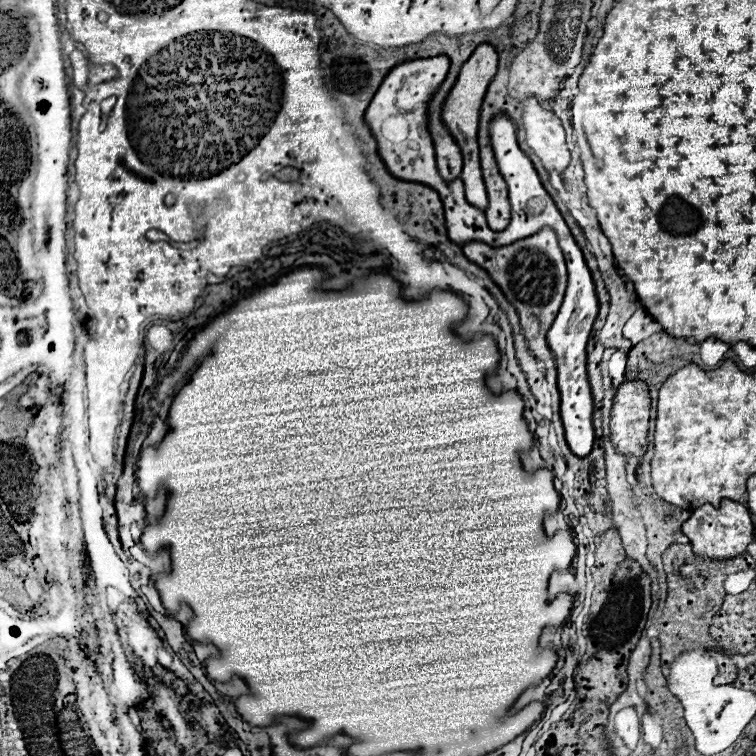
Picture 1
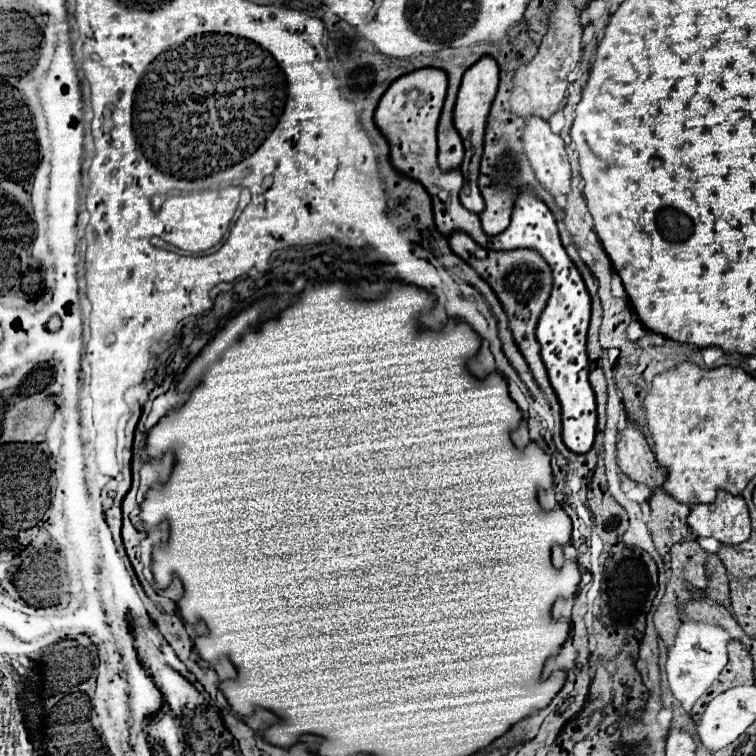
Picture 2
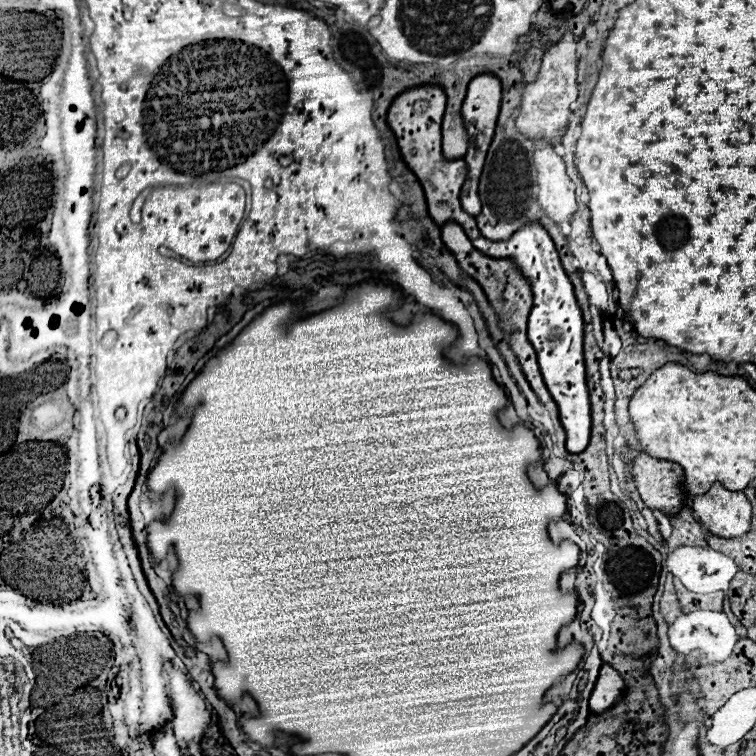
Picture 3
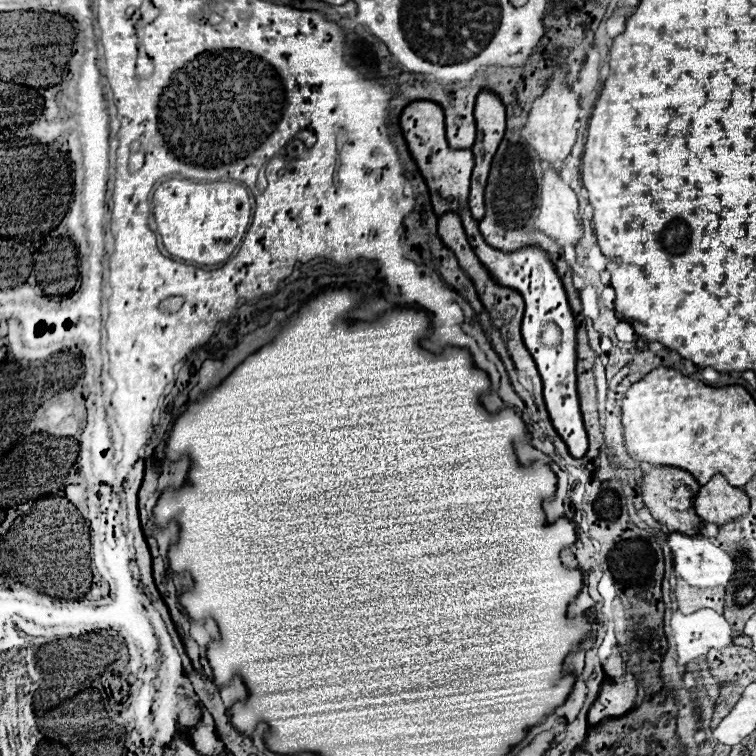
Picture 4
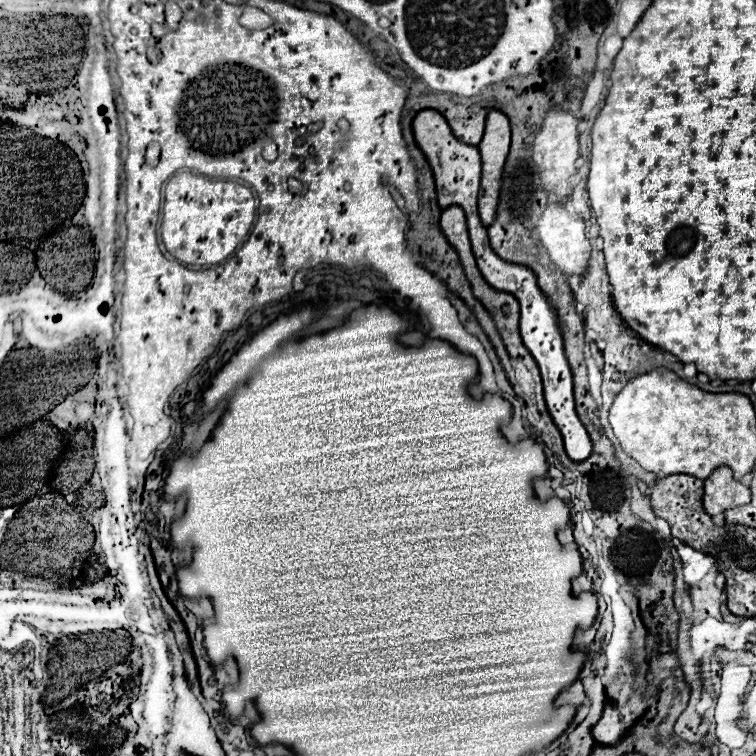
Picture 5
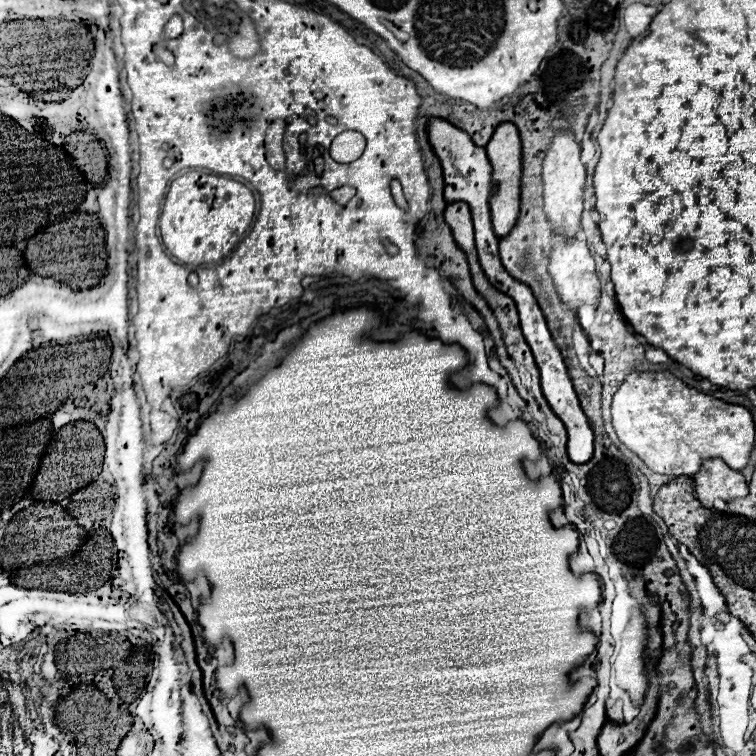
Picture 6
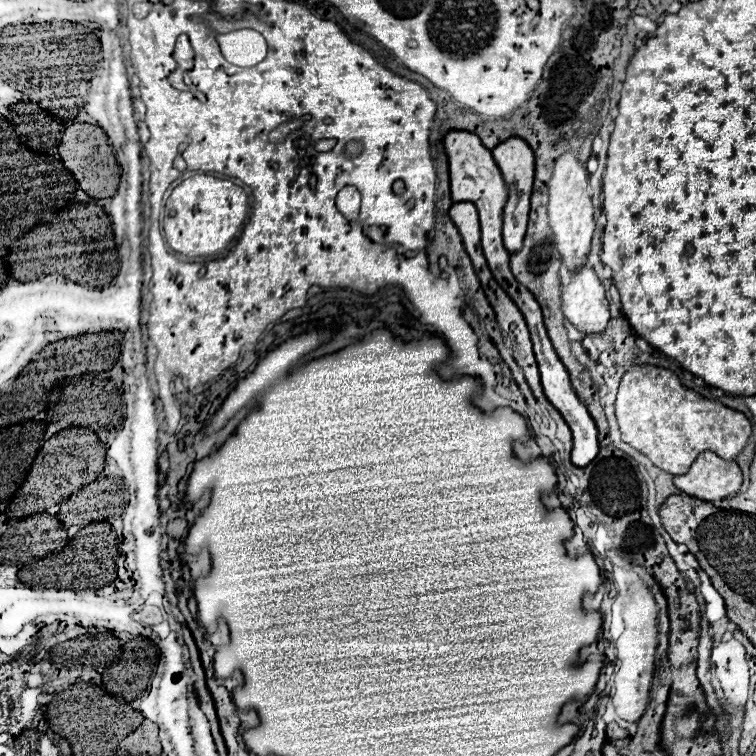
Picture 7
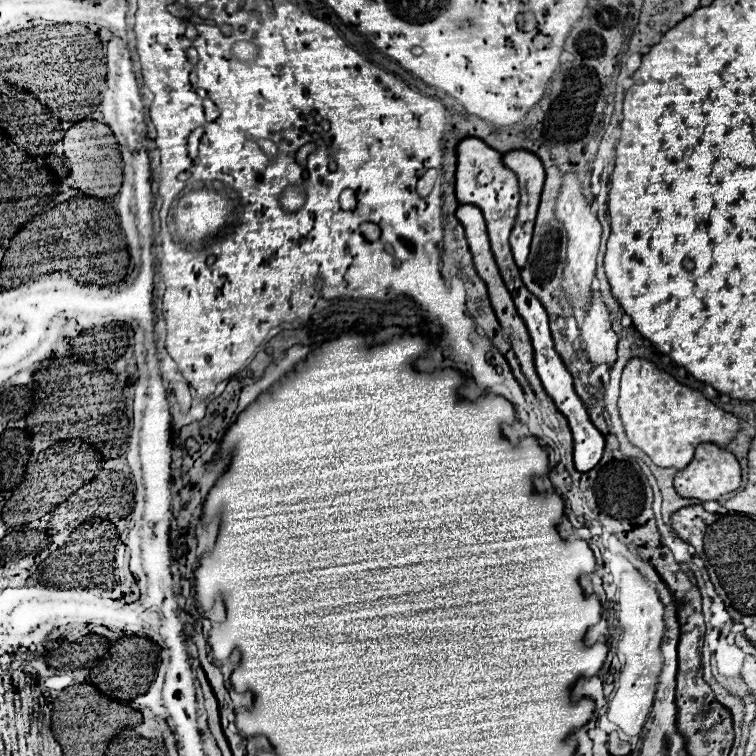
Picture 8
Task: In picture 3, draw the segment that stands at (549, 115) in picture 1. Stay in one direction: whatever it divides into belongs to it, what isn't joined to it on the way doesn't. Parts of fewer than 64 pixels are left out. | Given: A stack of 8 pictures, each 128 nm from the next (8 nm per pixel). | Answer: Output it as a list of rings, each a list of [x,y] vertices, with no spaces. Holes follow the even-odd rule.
[[[536,140],[534,164],[538,168],[538,200],[546,214],[556,222],[570,222],[576,212],[574,182],[566,174],[564,160],[556,154],[556,148],[546,140]]]

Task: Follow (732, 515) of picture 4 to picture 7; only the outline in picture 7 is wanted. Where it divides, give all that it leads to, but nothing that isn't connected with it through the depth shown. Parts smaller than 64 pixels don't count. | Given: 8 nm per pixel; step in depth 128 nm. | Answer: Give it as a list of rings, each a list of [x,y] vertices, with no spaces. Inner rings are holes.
[[[704,452],[694,460],[690,472],[674,476],[674,484],[688,496],[716,502],[740,490],[742,472],[736,462],[722,460],[714,452]]]

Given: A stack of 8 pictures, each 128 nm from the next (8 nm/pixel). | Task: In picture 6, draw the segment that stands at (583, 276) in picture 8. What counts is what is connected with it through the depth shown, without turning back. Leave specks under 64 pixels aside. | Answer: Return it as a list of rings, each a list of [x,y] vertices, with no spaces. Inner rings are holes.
[[[558,130],[550,142],[550,148],[542,162],[542,180],[544,180],[544,212],[552,224],[552,232],[564,234],[568,238],[576,236],[580,230],[580,218],[584,210],[582,188],[586,184],[584,164],[580,162],[580,144],[574,140],[570,130]]]

